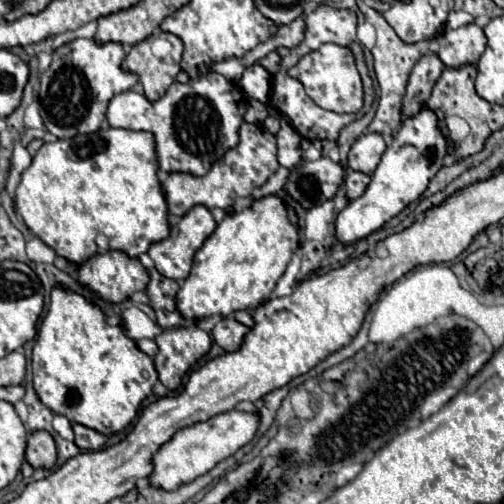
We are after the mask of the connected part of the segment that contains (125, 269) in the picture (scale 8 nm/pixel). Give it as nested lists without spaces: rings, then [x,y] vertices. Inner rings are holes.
[[[109,250],[107,254],[97,254],[91,260],[87,260],[83,266],[79,266],[79,282],[95,290],[107,302],[123,302],[133,292],[141,292],[147,288],[149,274],[141,266],[139,258],[129,258],[125,252]]]

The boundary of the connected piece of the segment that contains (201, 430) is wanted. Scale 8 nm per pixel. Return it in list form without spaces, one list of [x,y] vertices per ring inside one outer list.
[[[241,410],[221,412],[205,422],[181,428],[153,456],[155,470],[149,476],[149,482],[163,490],[175,490],[177,486],[187,484],[187,482],[195,480],[197,476],[209,472],[217,462],[233,456],[241,446],[249,444],[255,436],[257,428],[259,428],[259,416],[255,416],[255,412],[241,412]]]

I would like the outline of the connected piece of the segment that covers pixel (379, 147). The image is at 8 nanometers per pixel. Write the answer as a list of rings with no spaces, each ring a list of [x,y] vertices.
[[[365,132],[357,142],[353,142],[351,146],[351,152],[349,152],[349,168],[353,170],[359,170],[359,172],[365,172],[365,174],[371,174],[383,152],[385,152],[387,144],[383,140],[381,134],[373,134],[373,132]]]

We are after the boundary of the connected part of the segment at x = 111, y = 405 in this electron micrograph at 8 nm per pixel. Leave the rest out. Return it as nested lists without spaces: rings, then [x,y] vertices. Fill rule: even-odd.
[[[53,286],[53,292],[51,292],[51,304],[49,304],[49,312],[47,312],[47,316],[43,318],[43,322],[41,322],[41,328],[39,328],[39,334],[37,334],[37,340],[35,340],[35,346],[33,346],[33,388],[35,388],[35,392],[37,392],[37,398],[51,410],[51,412],[55,412],[55,414],[63,414],[65,418],[69,418],[71,422],[77,422],[77,424],[83,424],[83,426],[87,426],[87,428],[93,428],[93,430],[97,430],[97,432],[101,432],[101,434],[111,434],[111,432],[119,432],[119,430],[123,430],[127,424],[131,424],[133,422],[133,418],[137,416],[137,410],[139,410],[139,406],[141,406],[141,402],[147,398],[147,394],[151,394],[153,392],[153,384],[157,382],[157,370],[155,370],[155,364],[153,364],[153,360],[145,354],[145,352],[141,352],[139,348],[137,348],[137,344],[135,344],[135,340],[131,340],[127,334],[125,334],[125,328],[123,328],[123,324],[117,324],[117,326],[111,326],[109,322],[107,322],[107,316],[105,316],[105,312],[97,306],[97,304],[93,304],[91,300],[87,300],[85,296],[81,296],[81,294],[75,294],[75,292],[71,292],[71,290],[67,290],[67,288],[63,288],[63,286]]]

